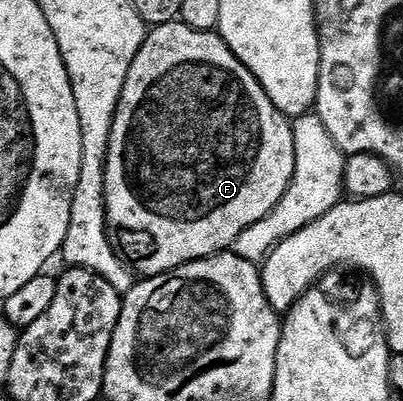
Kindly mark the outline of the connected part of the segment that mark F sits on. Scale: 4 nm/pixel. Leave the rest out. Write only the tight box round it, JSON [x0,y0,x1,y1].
[105,22,295,277]

